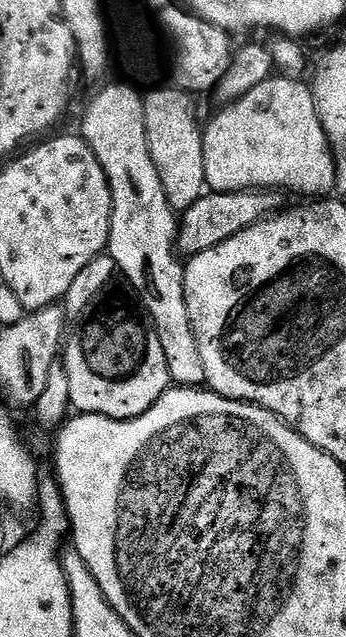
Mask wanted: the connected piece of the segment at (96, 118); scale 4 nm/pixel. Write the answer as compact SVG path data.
M133 83L109 84L87 106L80 129L82 139L88 142L108 178L112 194L108 253L115 260L117 271L130 279L129 287L137 292L156 326L156 334L160 334L160 346L164 346L164 362L168 362L171 381L184 388L196 388L206 384L204 358L184 298L186 270L176 251L180 220L170 208L149 149L148 130L145 129L148 104L146 100L142 101Z

